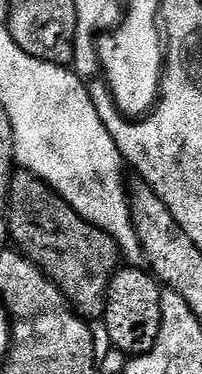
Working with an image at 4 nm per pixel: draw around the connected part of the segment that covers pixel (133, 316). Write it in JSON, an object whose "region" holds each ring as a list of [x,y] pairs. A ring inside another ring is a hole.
{"region":[[[119,267],[110,278],[106,291],[106,336],[114,348],[127,352],[127,357],[143,356],[152,348],[158,337],[162,320],[162,294],[164,288],[149,271]]]}

